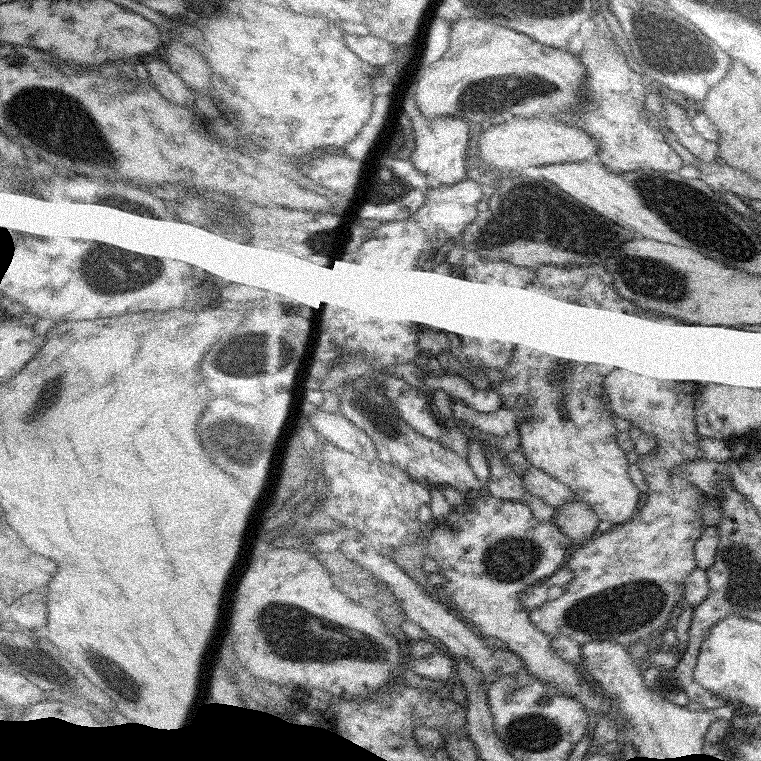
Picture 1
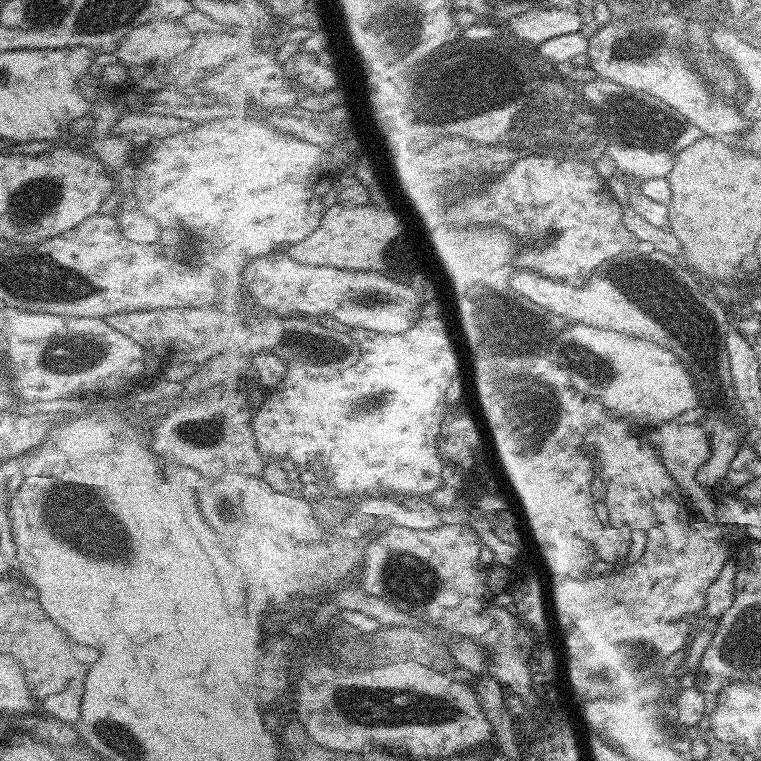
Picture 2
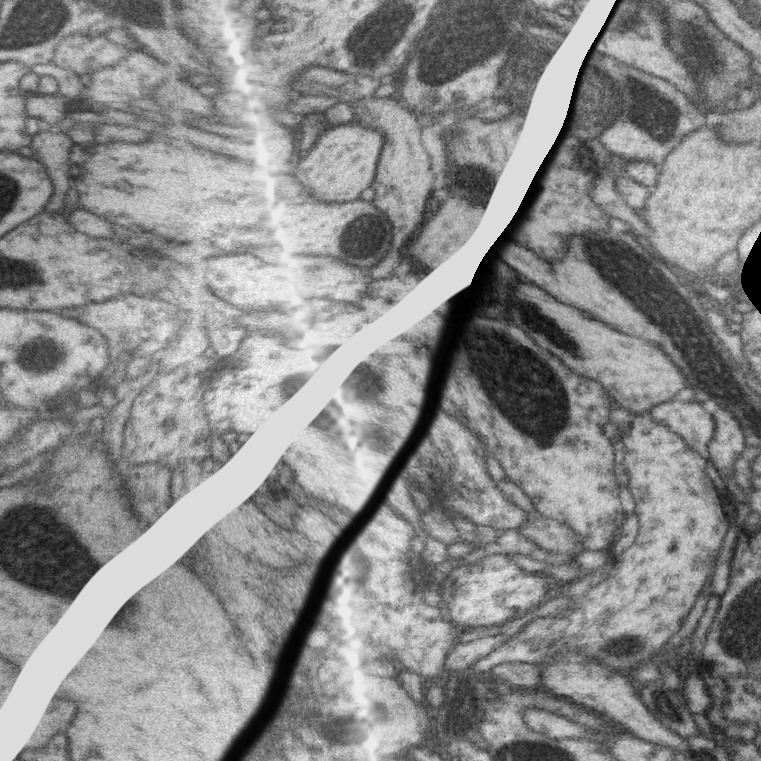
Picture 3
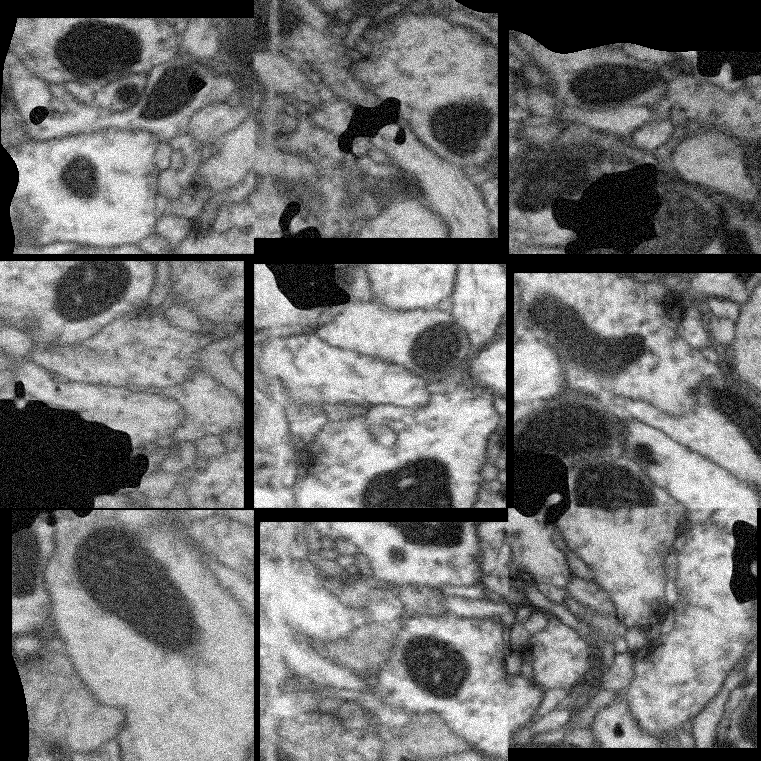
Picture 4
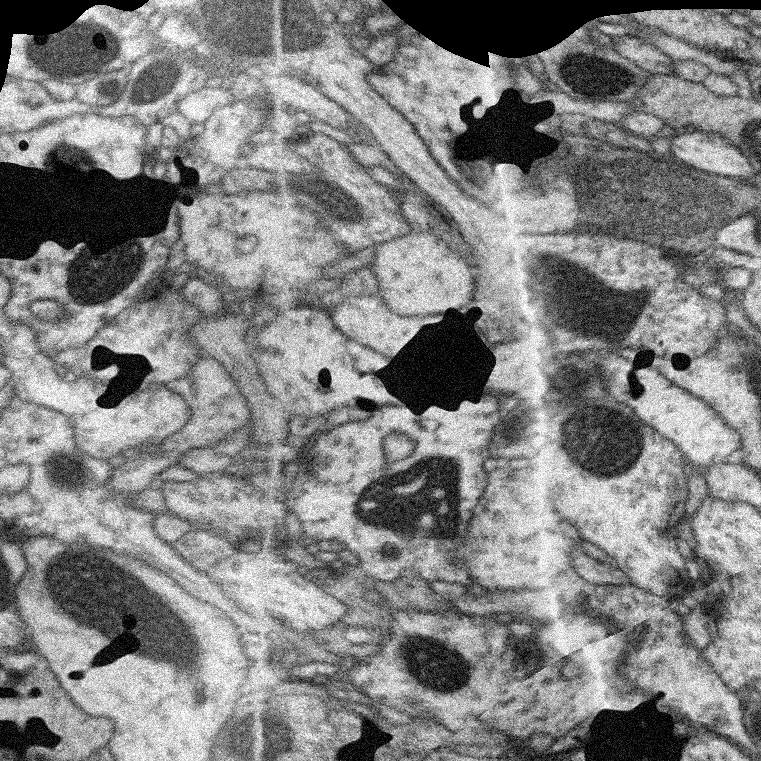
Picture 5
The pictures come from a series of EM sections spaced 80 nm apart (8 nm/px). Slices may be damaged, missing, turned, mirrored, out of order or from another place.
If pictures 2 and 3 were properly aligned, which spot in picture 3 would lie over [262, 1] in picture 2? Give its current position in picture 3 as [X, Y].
[184, 30]

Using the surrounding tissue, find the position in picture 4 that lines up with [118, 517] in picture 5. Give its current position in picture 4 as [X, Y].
[129, 503]

